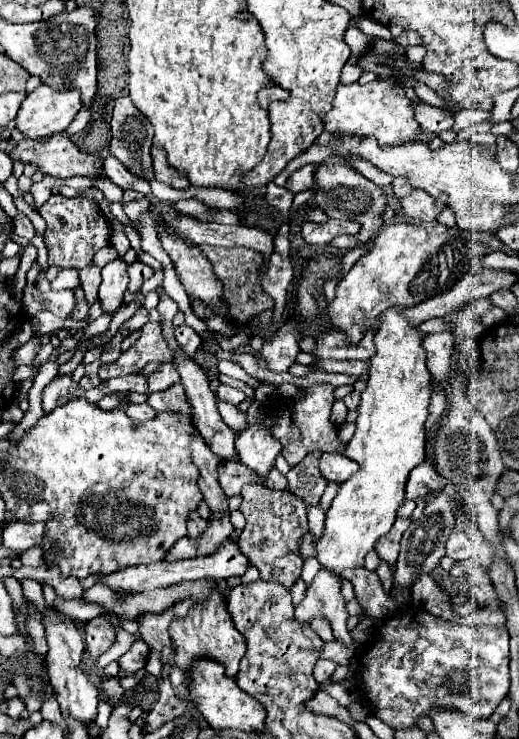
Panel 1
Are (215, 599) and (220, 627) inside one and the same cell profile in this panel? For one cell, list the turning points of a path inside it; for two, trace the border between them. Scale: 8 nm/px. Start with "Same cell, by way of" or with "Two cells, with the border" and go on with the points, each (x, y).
Same cell, by way of (208, 631)

